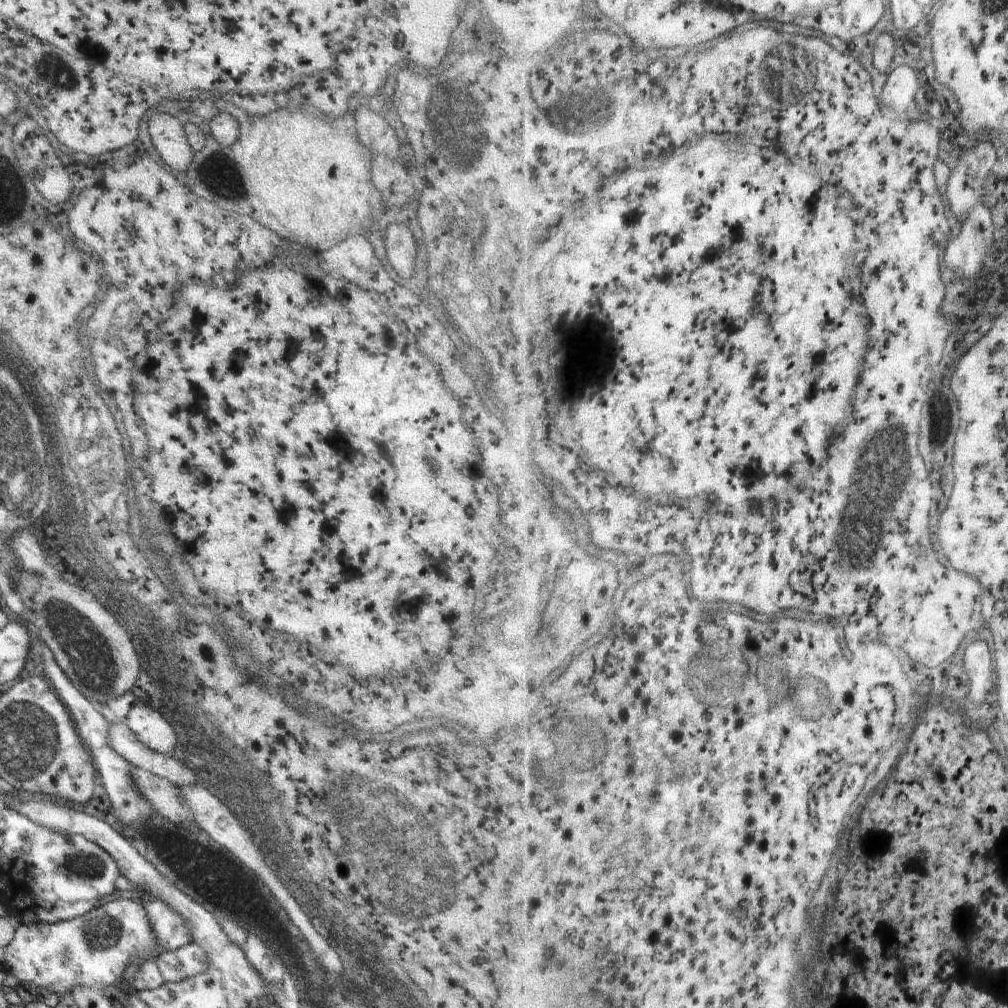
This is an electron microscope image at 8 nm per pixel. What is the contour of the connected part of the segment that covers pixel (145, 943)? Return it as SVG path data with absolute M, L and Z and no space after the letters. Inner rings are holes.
M116 899L106 905L94 907L81 917L57 923L21 923L15 930L13 939L5 948L2 965L6 972L16 976L20 984L32 982L39 988L47 988L58 996L70 994L71 988L77 986L92 987L102 991L106 986L117 986L127 965L135 958L136 961L156 960L162 953L157 943L157 934L151 925L143 905L131 899Z

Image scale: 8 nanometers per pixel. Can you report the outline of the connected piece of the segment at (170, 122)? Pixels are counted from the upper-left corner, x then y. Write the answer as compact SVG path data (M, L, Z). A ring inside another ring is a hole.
M154 114L148 126L157 150L156 158L162 156L170 168L186 172L194 152L187 141L181 120L170 114Z

